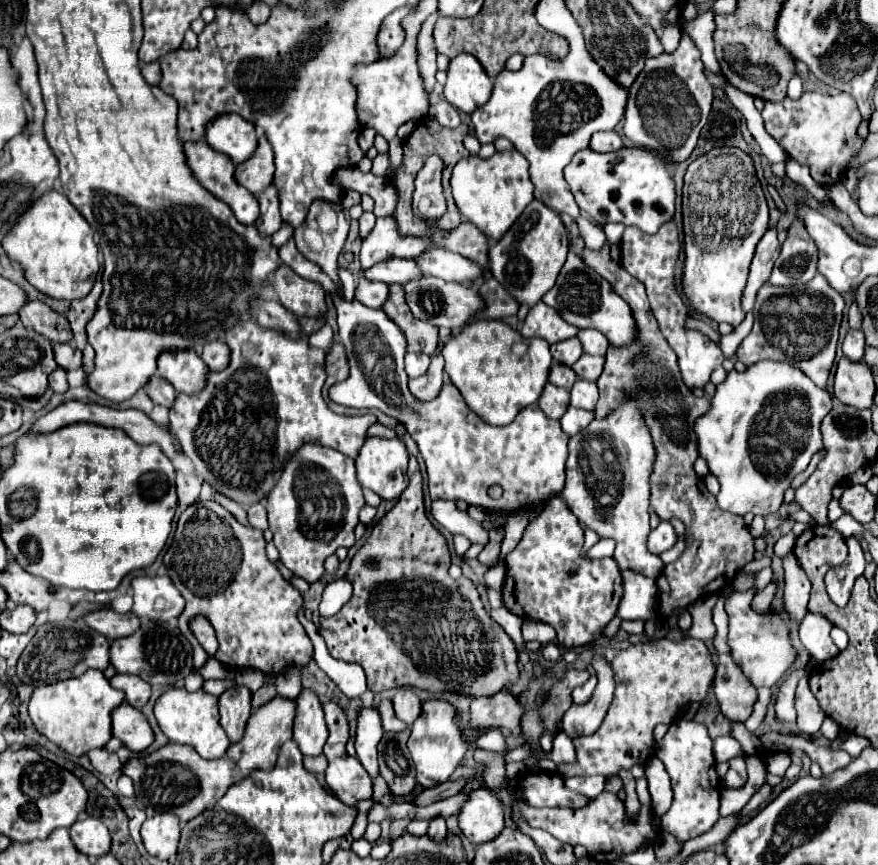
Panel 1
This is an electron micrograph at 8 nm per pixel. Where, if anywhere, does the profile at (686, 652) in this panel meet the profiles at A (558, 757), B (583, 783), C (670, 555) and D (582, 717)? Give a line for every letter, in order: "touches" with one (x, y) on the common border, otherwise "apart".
A: touches (575, 752)
B: touches (586, 775)
C: apart
D: touches (608, 707)

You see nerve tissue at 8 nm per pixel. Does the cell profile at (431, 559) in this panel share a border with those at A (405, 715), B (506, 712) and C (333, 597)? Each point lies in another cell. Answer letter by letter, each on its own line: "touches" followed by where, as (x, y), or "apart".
A: touches (405, 686)
B: touches (492, 694)
C: touches (345, 602)

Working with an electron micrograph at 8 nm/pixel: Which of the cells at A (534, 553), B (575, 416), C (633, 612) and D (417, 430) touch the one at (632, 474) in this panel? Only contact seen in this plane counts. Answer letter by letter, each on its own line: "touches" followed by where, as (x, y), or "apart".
A: touches (571, 511)
B: touches (583, 429)
C: touches (639, 573)
D: touches (565, 467)

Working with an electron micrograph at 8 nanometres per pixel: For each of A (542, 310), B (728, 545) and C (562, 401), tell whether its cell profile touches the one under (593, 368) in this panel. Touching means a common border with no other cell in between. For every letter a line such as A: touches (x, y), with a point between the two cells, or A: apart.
A: apart
B: touches (602, 369)
C: apart

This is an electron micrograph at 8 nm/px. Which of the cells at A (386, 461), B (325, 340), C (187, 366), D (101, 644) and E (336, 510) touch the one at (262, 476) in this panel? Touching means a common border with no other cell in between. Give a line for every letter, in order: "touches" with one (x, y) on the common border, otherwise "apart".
A: touches (360, 447)
B: touches (314, 347)
C: touches (197, 392)
D: apart
E: touches (299, 450)

